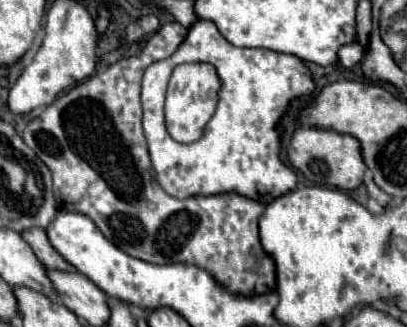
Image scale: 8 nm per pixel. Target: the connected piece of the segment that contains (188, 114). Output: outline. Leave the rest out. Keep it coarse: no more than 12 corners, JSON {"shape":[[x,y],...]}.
{"shape":[[207,63],[173,69],[167,129],[179,143],[203,137],[219,103]]}

